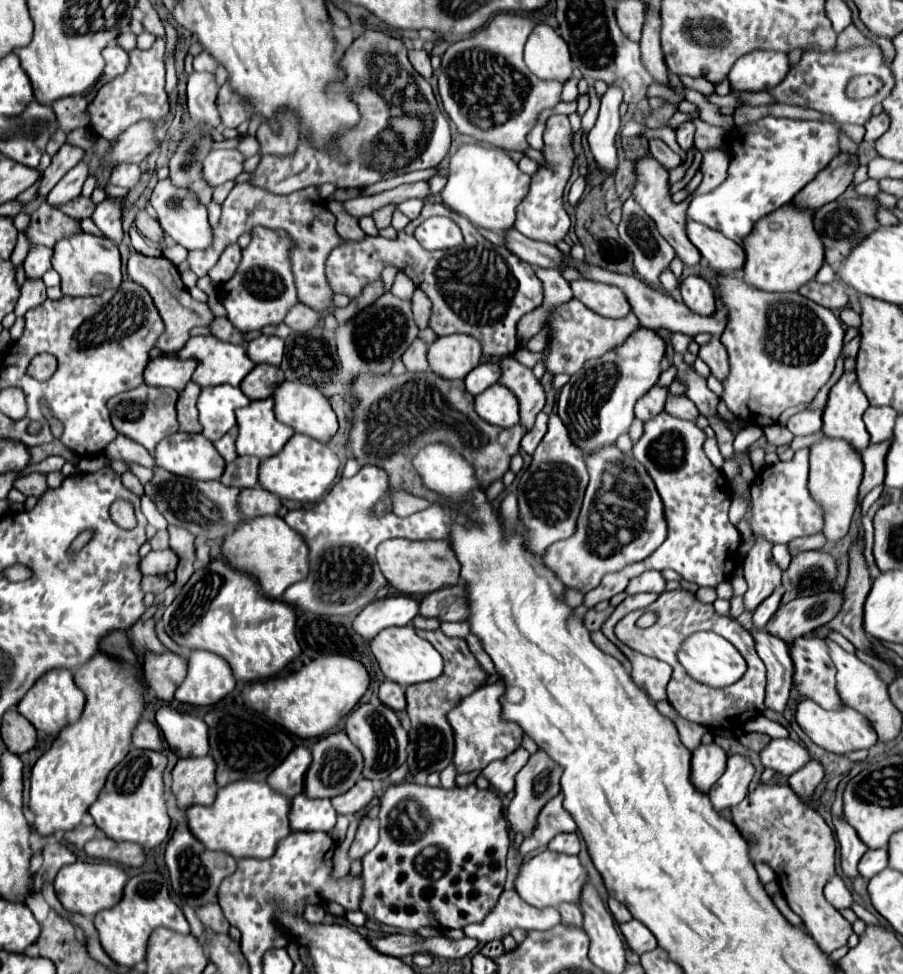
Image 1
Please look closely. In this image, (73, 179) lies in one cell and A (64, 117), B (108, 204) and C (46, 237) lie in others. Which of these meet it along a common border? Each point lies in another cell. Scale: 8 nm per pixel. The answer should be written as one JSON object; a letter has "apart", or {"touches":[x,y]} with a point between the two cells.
{"A":"apart","B":"apart","C":{"touches":[51,205]}}

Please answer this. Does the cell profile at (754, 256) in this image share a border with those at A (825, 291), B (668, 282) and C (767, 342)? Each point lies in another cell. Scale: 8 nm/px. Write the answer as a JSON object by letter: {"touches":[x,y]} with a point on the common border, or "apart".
{"A":{"touches":[805,283]},"B":"apart","C":{"touches":[763,289]}}

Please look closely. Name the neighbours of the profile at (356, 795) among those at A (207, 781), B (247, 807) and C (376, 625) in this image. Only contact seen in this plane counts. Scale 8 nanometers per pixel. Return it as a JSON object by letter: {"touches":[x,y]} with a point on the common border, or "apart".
{"A":"apart","B":"apart","C":"apart"}

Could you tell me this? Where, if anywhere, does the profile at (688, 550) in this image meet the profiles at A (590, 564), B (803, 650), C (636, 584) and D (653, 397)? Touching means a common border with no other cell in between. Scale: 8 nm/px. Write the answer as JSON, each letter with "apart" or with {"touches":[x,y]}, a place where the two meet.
{"A":{"touches":[664,519]},"B":"apart","C":{"touches":[639,575]},"D":{"touches":[654,416]}}

